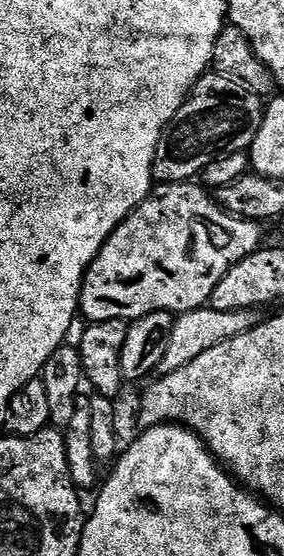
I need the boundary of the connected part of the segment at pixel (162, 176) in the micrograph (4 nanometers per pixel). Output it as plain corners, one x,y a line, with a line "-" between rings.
210,70
201,77
201,81
195,85
185,105
175,114
164,134
161,135
159,146
155,150
155,162
153,163
153,179
157,184
183,184
200,177
201,172
215,158
223,158
227,154
244,152
255,142
255,134
259,134
259,126
263,126
266,101
259,94
255,94
241,80
234,76
226,76
225,73

